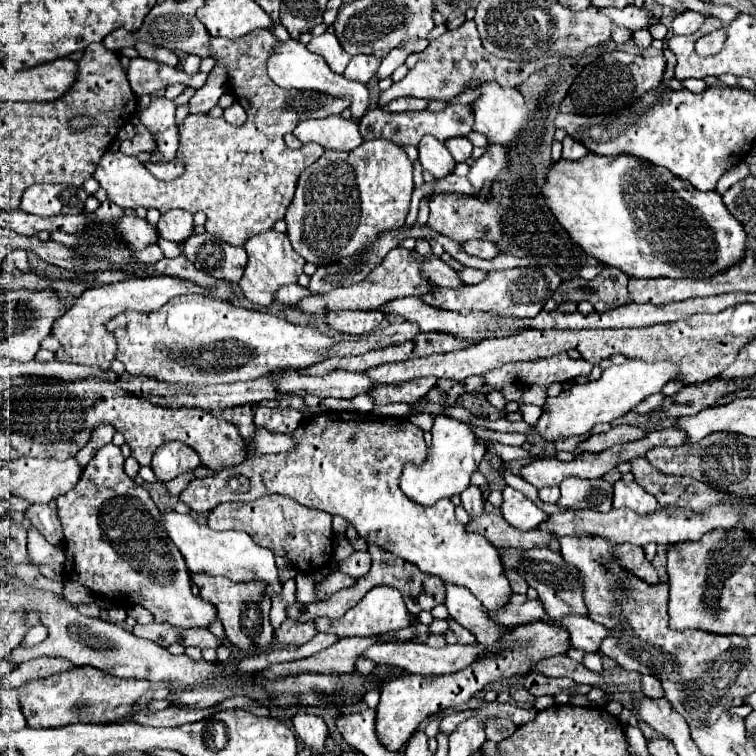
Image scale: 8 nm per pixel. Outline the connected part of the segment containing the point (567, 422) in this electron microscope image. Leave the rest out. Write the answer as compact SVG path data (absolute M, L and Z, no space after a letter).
M626 360L620 366L604 370L602 378L588 384L574 384L568 390L562 390L556 398L548 398L544 404L544 414L534 424L534 430L546 442L566 440L570 436L582 436L592 430L598 422L612 422L632 410L646 396L656 394L670 380L676 380L676 366L668 362L644 362L644 360Z

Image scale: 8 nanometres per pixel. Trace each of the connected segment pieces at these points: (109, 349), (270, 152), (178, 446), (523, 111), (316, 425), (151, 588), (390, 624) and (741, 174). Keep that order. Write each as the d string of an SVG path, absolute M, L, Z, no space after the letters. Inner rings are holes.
M150 276L150 278L132 278L118 284L106 284L100 288L88 288L84 294L74 302L74 306L60 316L52 326L52 336L60 342L56 350L56 360L60 362L76 362L96 366L100 370L110 370L112 362L116 360L116 340L110 332L106 332L104 322L114 318L120 312L136 310L136 312L154 312L162 308L170 298L182 294L204 294L214 296L220 300L234 300L236 294L230 290L228 282L220 282L214 288L204 288L192 280L182 280L178 276Z
M256 30L244 38L228 40L228 38L212 38L212 52L214 60L222 62L228 70L228 90L231 91L238 102L244 106L248 120L242 126L232 126L226 120L204 116L188 116L180 128L180 148L178 156L182 158L186 170L180 178L172 182L162 182L154 178L144 164L138 162L138 158L120 158L120 164L110 164L110 170L96 170L94 178L100 182L100 186L108 192L108 198L118 204L120 208L132 208L138 206L144 208L156 208L160 212L168 212L172 208L188 210L188 212L204 212L210 222L210 234L232 244L232 246L244 246L244 242L250 236L268 232L278 220L284 218L284 212L292 200L292 192L296 188L296 180L308 168L312 162L316 162L324 148L318 144L306 144L300 150L290 150L284 146L284 134L292 132L298 122L308 118L324 118L330 114L338 114L350 106L346 98L334 98L316 90L282 90L278 88L270 76L266 74L266 60L278 44L276 36L270 30Z
M164 442L152 458L152 470L160 482L172 480L198 466L200 456L182 442Z
M470 80L466 90L480 90L482 92L470 104L472 114L474 114L474 126L472 126L472 130L484 134L490 144L504 144L504 146L508 146L516 138L516 132L520 132L520 128L524 126L524 120L528 118L528 108L524 104L522 94L516 88L502 88L494 80L490 80L490 82Z
M320 412L304 416L300 426L292 432L296 446L282 454L266 454L258 458L248 458L234 468L224 468L216 476L206 480L192 480L188 488L180 494L180 500L188 504L194 512L210 512L222 502L252 502L266 494L282 494L306 508L324 510L332 516L340 514L346 518L370 544L376 544L412 564L416 564L422 572L440 576L446 584L468 588L486 610L500 610L508 604L512 596L510 582L504 574L504 566L498 550L484 540L480 534L468 534L464 524L460 524L454 516L454 504L444 498L434 506L420 506L410 500L398 486L402 468L406 464L420 464L426 458L426 442L424 432L414 426L408 418L388 418L374 414L358 414L358 412Z
M106 444L100 448L100 452L96 452L96 456L90 460L88 468L82 472L78 484L70 492L58 496L56 504L64 528L64 574L68 580L80 582L96 596L108 598L120 608L142 604L152 612L156 622L166 622L176 628L208 628L212 624L216 618L216 608L192 592L190 570L180 550L164 532L160 510L152 502L148 490L126 476L124 456L118 446Z
M378 586L372 588L354 608L350 608L342 618L330 620L330 618L318 618L316 628L320 632L330 632L336 634L338 638L346 638L346 636L378 636L378 634L386 634L386 632L398 632L406 626L410 626L410 614L404 608L404 600L400 596L400 592L392 586Z
M744 162L732 166L732 168L730 168L730 170L728 170L720 180L718 180L718 184L716 184L716 192L722 196L722 194L732 186L732 184L744 180L746 176L750 176L750 172L748 172L748 166L746 166Z

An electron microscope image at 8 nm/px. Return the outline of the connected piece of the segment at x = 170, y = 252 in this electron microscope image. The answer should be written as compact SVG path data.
M159 238L157 244L161 248L166 258L175 258L180 255L178 244L175 242L171 242L163 238Z

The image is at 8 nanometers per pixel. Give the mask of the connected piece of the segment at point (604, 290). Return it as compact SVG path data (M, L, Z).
M604 266L594 280L574 278L570 282L562 282L560 288L554 292L554 298L558 304L566 300L572 302L588 300L594 304L594 310L606 312L630 302L626 284L628 276L622 270L614 266Z

